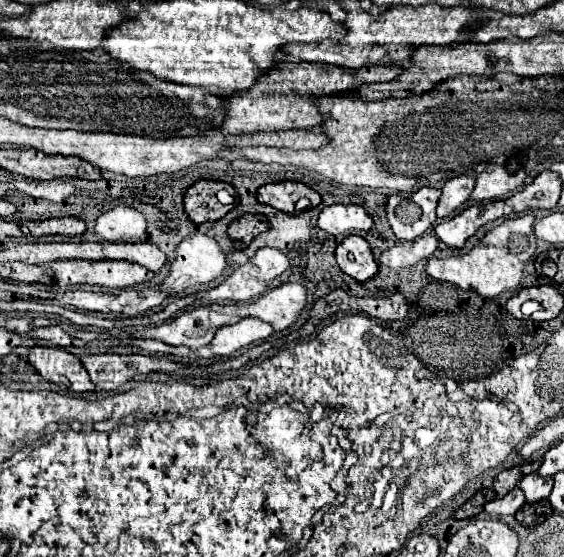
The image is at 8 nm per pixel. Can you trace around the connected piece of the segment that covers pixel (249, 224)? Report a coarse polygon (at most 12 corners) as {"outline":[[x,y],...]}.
{"outline":[[246,213],[226,233],[234,247],[248,247],[268,229],[264,215]]}

